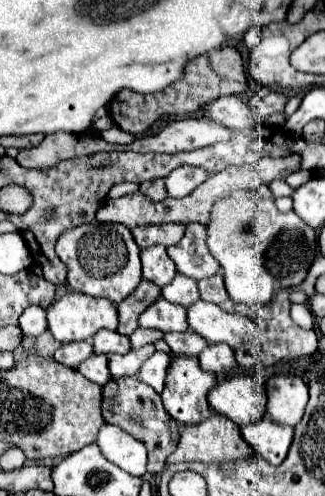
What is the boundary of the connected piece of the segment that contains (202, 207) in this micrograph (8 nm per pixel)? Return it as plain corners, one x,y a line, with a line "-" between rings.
293,153
291,157
283,157
283,159
263,157
255,165
227,167
221,173
209,175
209,179
205,183
201,183
195,191
191,191
191,195
187,195
183,199
167,197
159,203
151,203
141,193
131,193
131,195
123,195
123,197
117,197
117,199
109,199
99,207
97,221
101,221
101,223
123,223
129,229
135,227
135,225
153,225
153,223
183,223
183,225
189,225
189,223
197,221
197,223
207,225
211,207
217,199
221,199
223,195
229,195
235,189
257,189
259,185
267,185
277,177
277,173
281,173
285,169
293,169
293,171
299,169
299,163
301,163
301,157
297,153

